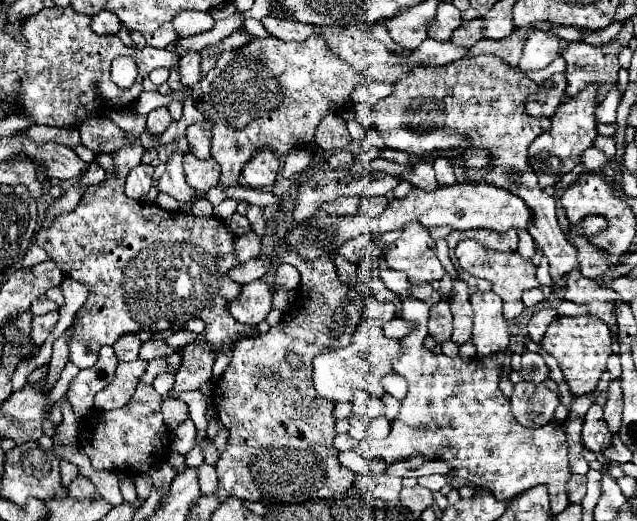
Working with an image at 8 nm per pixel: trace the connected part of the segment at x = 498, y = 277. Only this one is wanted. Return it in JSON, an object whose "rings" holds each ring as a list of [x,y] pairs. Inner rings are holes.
{"rings":[[[461,240],[455,248],[455,256],[459,260],[459,266],[467,270],[473,276],[487,278],[493,282],[493,292],[503,300],[503,316],[505,318],[517,318],[523,312],[523,302],[521,294],[529,288],[541,288],[541,282],[535,276],[535,264],[529,258],[523,258],[519,252],[495,252],[487,250],[481,242],[477,240]]]}

